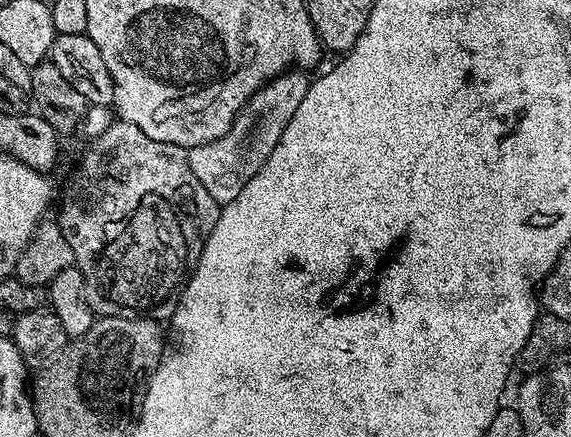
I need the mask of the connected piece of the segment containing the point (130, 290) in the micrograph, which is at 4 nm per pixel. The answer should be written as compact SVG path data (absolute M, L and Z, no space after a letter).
M115 119L101 134L89 141L90 149L82 156L82 161L74 168L66 189L62 192L62 205L58 208L56 223L68 238L68 246L72 246L74 255L74 267L80 270L86 287L86 301L92 311L99 317L119 316L120 318L144 318L145 320L169 321L173 316L176 306L182 297L182 291L186 288L186 281L190 279L191 272L198 264L200 254L206 245L206 239L212 234L212 226L216 226L216 220L220 215L220 205L204 185L192 174L190 154L187 149L176 146L172 142L156 142L156 138L148 138L140 126L132 126L127 120Z

